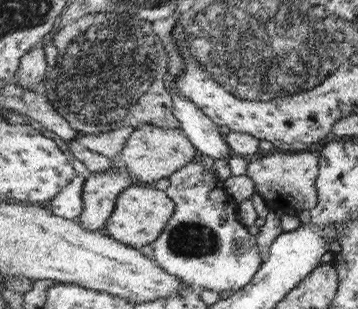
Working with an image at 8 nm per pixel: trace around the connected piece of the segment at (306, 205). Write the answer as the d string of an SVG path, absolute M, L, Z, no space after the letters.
M310 150L263 154L263 157L247 164L245 174L251 178L256 192L270 207L281 208L289 213L310 211L319 201L316 185L319 156L318 151Z

